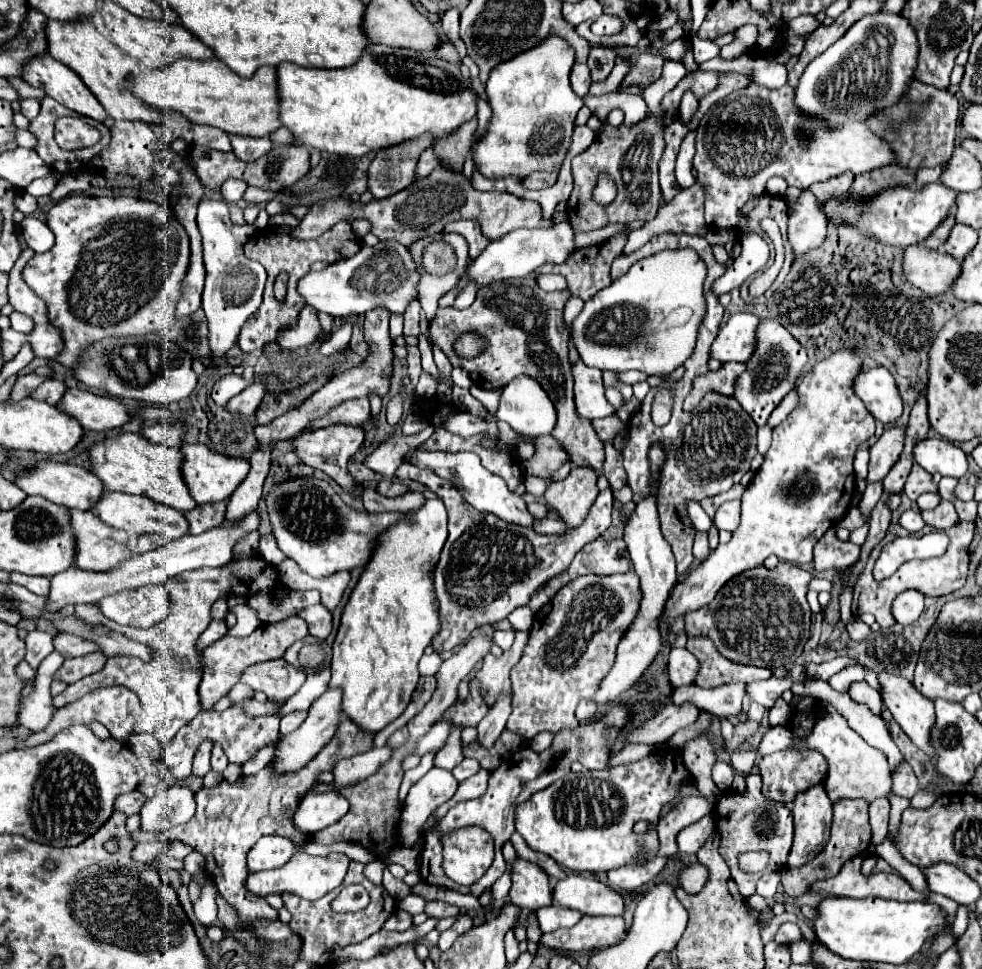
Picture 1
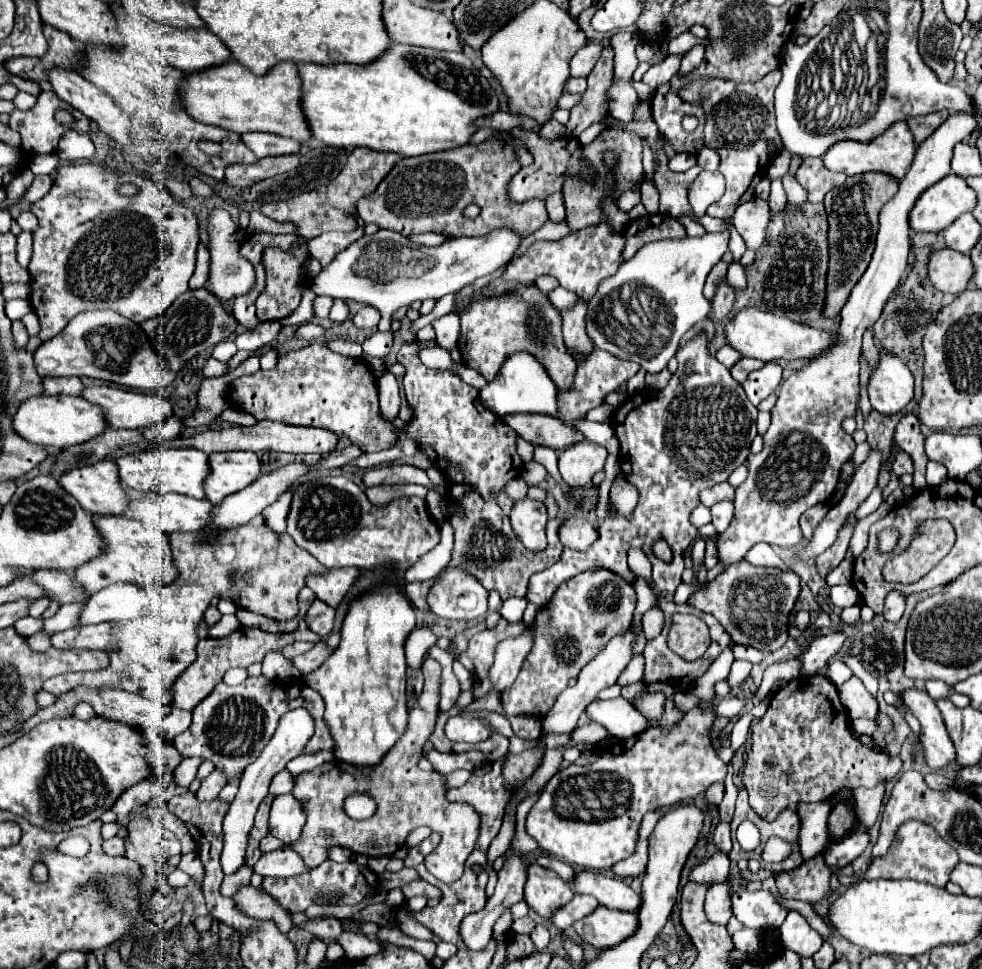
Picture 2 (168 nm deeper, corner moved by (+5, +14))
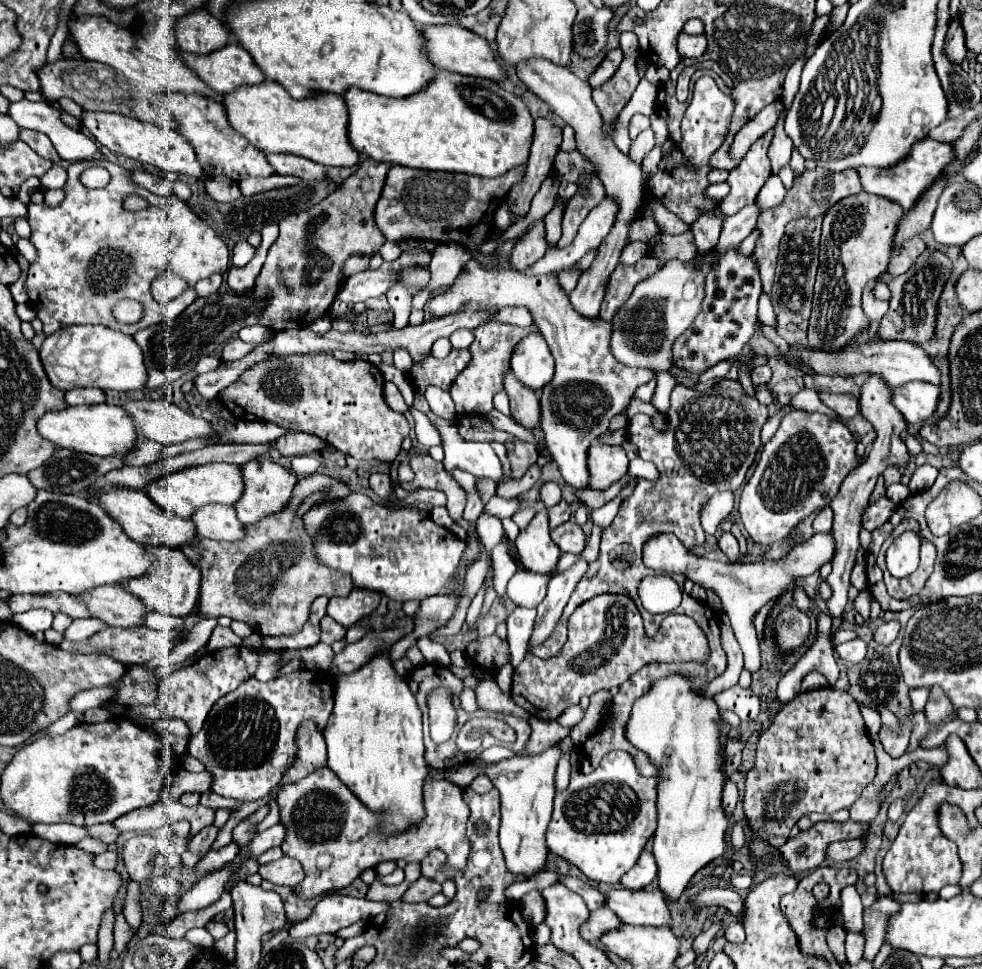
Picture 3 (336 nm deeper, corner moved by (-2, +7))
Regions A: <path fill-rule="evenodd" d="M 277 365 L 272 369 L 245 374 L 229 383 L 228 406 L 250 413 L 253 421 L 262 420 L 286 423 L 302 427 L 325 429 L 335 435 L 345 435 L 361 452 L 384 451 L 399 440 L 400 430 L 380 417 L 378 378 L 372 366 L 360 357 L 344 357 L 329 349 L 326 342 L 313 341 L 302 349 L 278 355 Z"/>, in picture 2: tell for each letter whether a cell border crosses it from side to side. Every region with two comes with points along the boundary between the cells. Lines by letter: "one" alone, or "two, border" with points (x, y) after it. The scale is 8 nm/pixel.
A: one

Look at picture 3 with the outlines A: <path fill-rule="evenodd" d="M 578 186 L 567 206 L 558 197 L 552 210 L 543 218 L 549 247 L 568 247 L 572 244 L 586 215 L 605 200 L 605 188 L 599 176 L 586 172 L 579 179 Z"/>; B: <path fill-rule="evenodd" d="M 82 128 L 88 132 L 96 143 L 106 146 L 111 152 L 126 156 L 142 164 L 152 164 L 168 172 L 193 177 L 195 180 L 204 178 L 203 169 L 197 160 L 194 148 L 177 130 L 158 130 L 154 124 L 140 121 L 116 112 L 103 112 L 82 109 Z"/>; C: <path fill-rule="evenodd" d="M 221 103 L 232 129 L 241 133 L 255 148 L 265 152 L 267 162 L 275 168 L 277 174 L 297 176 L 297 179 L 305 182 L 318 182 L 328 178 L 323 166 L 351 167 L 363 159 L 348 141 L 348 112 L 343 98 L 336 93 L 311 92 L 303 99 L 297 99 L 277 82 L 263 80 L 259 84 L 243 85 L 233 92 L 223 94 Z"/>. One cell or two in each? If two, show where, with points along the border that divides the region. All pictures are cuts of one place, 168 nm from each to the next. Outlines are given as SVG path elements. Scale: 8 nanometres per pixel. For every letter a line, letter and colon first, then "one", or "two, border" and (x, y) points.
A: two, border (566, 206), (562, 214), (561, 236), (555, 243), (556, 245)
B: one
C: two, border (267, 155), (270, 152), (292, 153), (303, 155), (323, 165)

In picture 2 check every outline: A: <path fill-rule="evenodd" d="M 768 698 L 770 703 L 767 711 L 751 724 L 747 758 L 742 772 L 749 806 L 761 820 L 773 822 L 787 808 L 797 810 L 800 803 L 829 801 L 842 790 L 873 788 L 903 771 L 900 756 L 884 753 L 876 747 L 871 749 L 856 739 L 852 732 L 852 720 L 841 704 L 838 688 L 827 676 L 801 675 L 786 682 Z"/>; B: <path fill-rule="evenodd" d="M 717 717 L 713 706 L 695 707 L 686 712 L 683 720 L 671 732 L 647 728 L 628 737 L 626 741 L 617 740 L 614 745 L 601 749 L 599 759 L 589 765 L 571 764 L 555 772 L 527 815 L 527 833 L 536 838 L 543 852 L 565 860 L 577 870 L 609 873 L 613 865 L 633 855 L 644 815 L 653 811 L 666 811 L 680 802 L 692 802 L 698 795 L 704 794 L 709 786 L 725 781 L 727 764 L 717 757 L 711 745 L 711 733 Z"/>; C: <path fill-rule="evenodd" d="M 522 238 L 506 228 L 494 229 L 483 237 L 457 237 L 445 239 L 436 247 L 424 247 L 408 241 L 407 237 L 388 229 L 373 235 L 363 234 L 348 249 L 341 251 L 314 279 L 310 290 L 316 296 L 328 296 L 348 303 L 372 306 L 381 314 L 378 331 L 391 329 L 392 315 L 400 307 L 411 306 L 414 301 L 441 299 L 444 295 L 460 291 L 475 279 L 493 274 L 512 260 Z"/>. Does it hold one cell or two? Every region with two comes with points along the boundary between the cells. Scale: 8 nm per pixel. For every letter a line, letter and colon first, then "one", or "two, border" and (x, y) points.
A: one
B: one
C: one

